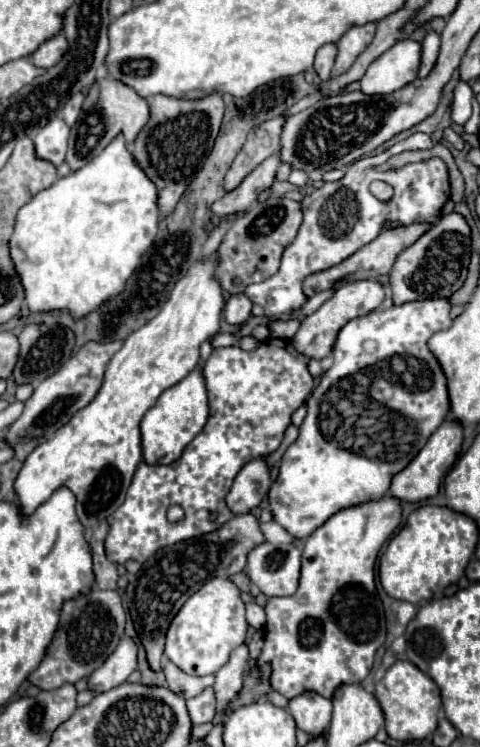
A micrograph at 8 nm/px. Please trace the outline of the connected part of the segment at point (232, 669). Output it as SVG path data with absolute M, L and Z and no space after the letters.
M240 644L238 648L232 650L230 660L216 672L214 692L216 692L216 698L218 698L218 716L214 718L214 724L218 724L224 718L222 714L224 714L226 706L240 692L240 688L242 688L242 674L244 674L244 666L246 666L248 658L250 658L248 646Z

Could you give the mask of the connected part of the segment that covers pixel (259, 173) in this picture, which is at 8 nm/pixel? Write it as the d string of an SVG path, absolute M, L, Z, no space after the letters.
M276 150L272 156L268 156L262 164L258 164L234 190L230 190L224 198L214 202L214 216L222 214L234 214L250 208L258 194L272 186L276 182L276 170L280 166L280 150Z

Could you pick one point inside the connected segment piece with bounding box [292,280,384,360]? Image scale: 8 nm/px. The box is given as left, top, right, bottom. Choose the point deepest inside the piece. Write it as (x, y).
(315, 337)

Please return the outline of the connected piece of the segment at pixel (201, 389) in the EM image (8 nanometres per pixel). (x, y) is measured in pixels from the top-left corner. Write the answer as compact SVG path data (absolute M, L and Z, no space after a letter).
M204 342L200 350L200 362L198 366L178 384L168 388L152 406L146 416L142 418L140 430L142 430L142 452L144 460L148 464L170 464L176 458L180 458L182 450L192 442L192 438L204 428L208 420L208 396L206 396L206 382L202 368L212 352L212 344Z

